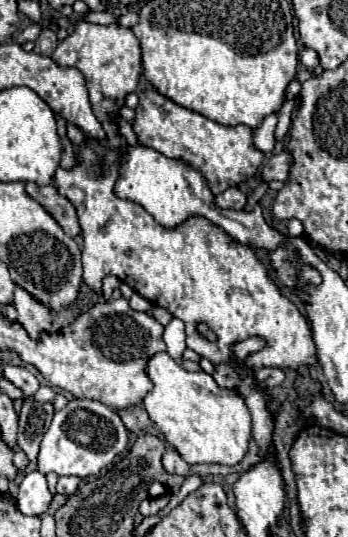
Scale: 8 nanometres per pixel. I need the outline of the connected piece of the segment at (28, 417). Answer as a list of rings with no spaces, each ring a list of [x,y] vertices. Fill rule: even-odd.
[[[26,399],[18,413],[18,447],[26,453],[28,465],[24,473],[36,471],[36,455],[44,433],[50,427],[54,409],[52,403],[42,403],[36,399]]]

